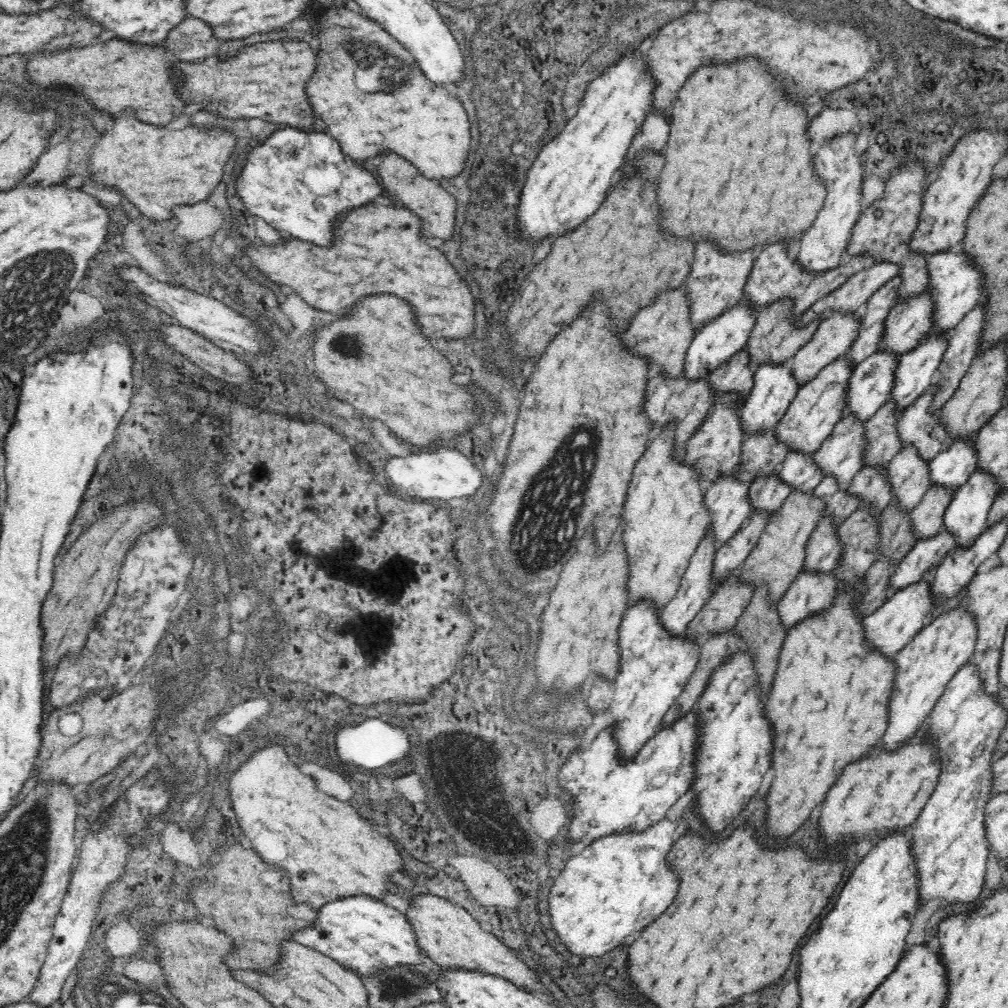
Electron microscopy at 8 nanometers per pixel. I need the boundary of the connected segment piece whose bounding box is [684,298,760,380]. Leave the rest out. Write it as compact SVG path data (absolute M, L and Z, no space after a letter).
M740 300L734 306L730 306L726 312L718 314L716 318L712 318L710 322L706 322L698 332L696 338L692 340L692 346L688 348L686 354L686 366L684 366L684 374L692 380L696 378L708 378L722 362L726 362L728 358L732 358L740 348L748 346L748 340L752 338L752 330L756 326L758 320L758 308L752 300Z

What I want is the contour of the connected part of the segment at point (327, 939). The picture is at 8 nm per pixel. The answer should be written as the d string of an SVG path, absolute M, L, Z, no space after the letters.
M366 896L342 898L322 906L316 916L316 926L296 932L292 940L332 958L338 966L356 972L360 978L372 978L392 968L408 968L426 984L434 984L440 990L440 984L448 974L444 968L426 970L426 952L420 948L412 922L402 912Z

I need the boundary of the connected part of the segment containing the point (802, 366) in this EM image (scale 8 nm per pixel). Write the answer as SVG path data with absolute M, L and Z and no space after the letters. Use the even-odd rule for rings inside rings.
M864 308L862 310L850 310L850 312L848 310L832 310L832 314L826 320L820 322L820 326L816 328L816 332L808 340L808 344L804 344L802 348L798 348L796 354L786 360L786 366L792 368L794 378L798 380L800 388L806 386L810 380L814 380L816 374L824 366L828 366L830 362L834 362L838 356L850 352L854 340L860 334L860 328L862 328L862 314L864 314Z

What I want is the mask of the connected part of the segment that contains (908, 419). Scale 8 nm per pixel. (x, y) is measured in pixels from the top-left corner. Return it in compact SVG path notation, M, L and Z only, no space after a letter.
M932 384L920 398L916 398L900 418L900 438L906 444L914 444L922 458L930 460L950 444L948 428L942 420L942 410L932 410L932 402L940 390L940 384Z

